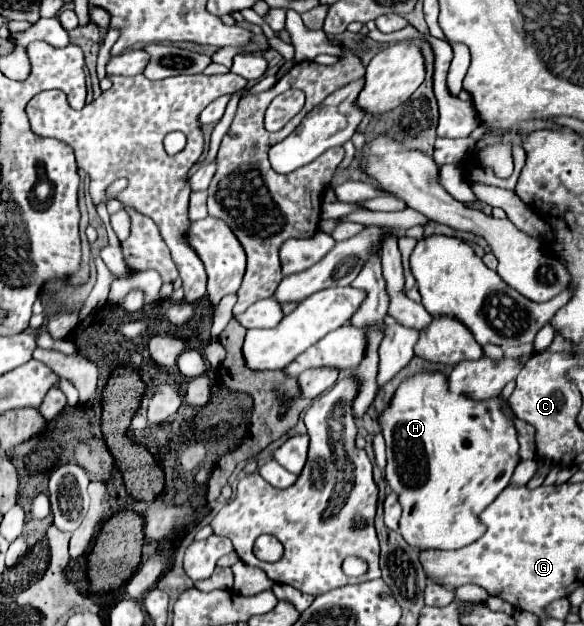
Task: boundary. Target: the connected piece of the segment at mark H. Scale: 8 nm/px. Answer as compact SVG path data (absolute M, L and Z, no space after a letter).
M425 371L411 375L395 391L389 409L381 415L381 429L387 441L385 479L403 507L399 531L411 547L419 551L461 549L487 531L479 515L509 485L509 479L519 463L515 429L511 427L511 417L501 409L505 403L507 401L503 397L487 403L475 403L471 399L463 399L461 395L451 395L443 373Z

